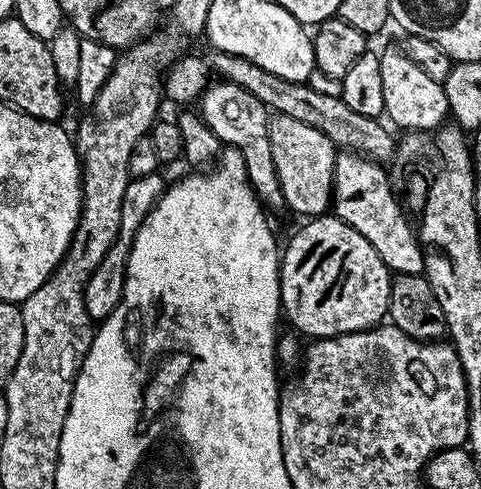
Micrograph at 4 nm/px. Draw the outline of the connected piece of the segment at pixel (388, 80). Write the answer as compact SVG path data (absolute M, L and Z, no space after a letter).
M400 48L383 51L380 54L380 67L384 114L393 127L401 126L401 131L404 132L431 132L436 127L445 125L449 112L444 83L430 80L420 65L410 60L410 56Z

